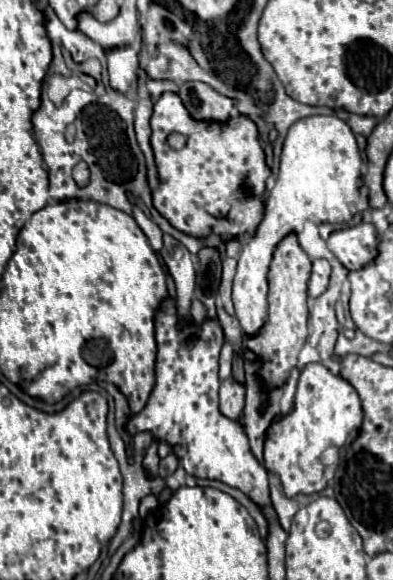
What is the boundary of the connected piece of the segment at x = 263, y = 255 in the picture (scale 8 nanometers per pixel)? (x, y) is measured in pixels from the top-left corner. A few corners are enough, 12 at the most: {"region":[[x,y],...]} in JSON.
{"region":[[337,116],[297,120],[233,280],[245,336],[267,320],[273,250],[345,224],[363,162]]}

